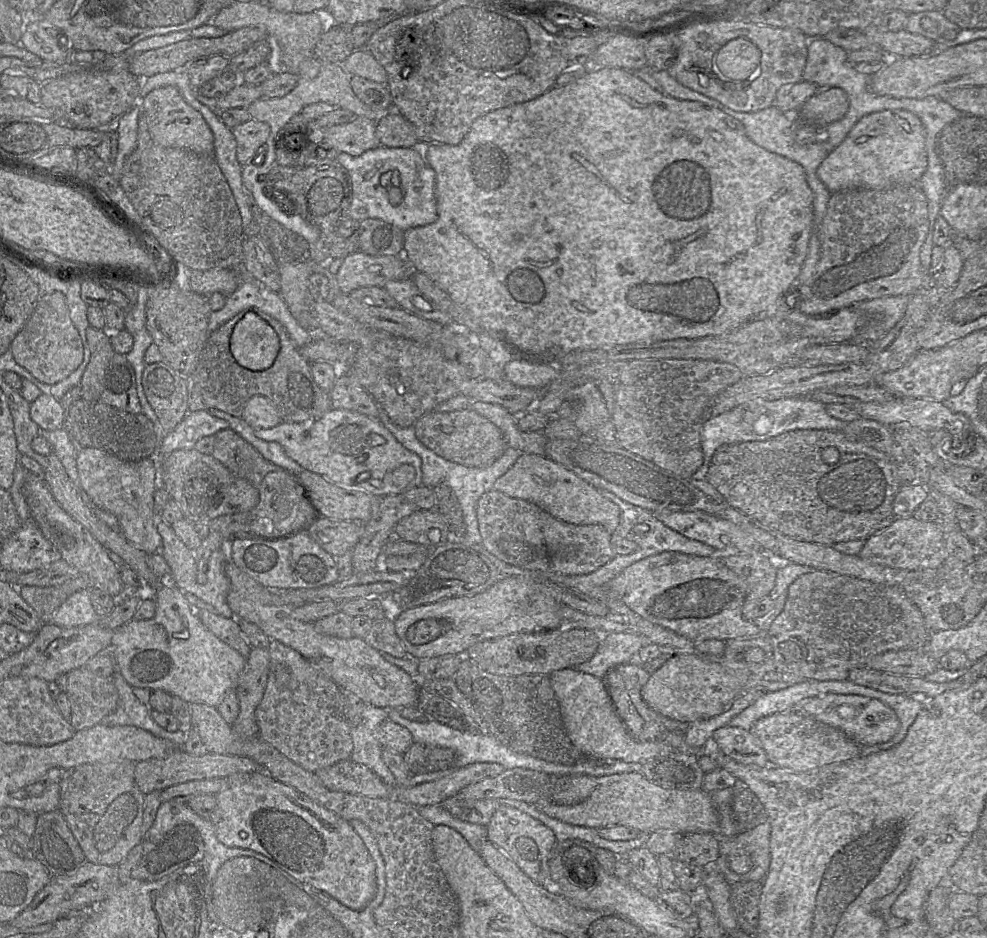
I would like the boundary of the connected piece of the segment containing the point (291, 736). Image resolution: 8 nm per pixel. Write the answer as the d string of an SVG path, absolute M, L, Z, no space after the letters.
M271 640L269 672L263 698L256 709L259 737L308 772L315 773L325 767L350 759L353 742L347 722L340 687L323 672L314 668L299 652Z

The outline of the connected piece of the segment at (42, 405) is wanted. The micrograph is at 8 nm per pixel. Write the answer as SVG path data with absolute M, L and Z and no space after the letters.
M42 393L30 403L30 417L41 430L56 430L65 427L66 409L60 400Z

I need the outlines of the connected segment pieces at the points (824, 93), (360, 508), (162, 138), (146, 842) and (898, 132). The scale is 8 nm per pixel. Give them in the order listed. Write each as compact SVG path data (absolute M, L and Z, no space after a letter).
M838 87L820 89L799 110L800 119L819 128L841 119L849 108L846 92Z
M307 470L296 477L308 491L318 515L335 521L365 523L372 516L372 501L382 498L340 488Z
M156 88L140 98L139 103L148 122L148 131L157 145L185 148L197 154L214 156L214 136L209 125L201 113L183 99L177 88Z
M182 823L163 834L158 840L144 838L117 866L117 884L132 879L159 880L189 864L200 863L204 857L204 842L199 830L192 824Z
M899 109L873 112L858 120L845 139L828 153L817 175L831 193L918 185L928 163L925 140L924 126L914 113Z

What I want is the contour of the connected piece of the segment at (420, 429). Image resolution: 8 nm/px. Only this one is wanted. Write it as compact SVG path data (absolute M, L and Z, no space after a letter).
M466 409L454 412L430 412L413 424L417 439L446 460L473 468L492 465L508 448L501 430L477 412Z

